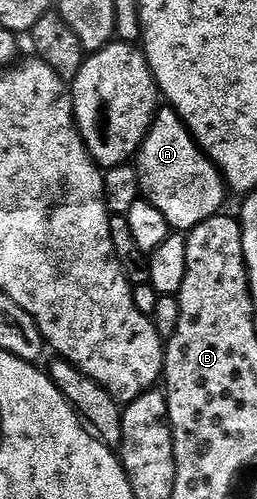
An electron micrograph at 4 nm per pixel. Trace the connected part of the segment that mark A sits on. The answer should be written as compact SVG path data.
M162 108L155 112L150 130L142 140L142 148L136 154L138 188L141 196L164 215L171 230L189 231L223 212L228 189L218 166L199 149L178 112Z

